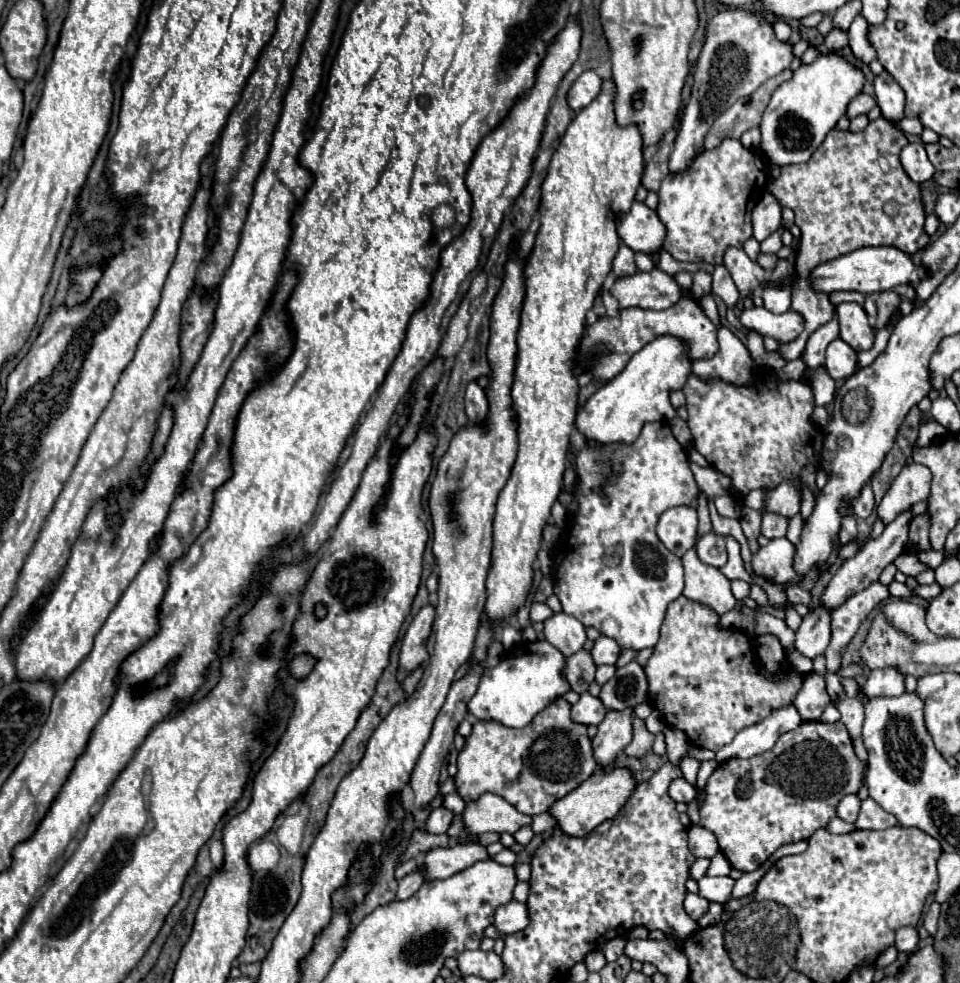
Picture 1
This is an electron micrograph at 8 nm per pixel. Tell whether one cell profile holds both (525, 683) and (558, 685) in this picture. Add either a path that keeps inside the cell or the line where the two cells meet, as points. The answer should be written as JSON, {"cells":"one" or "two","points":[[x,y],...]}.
{"cells":"one","points":[[533,691]]}

